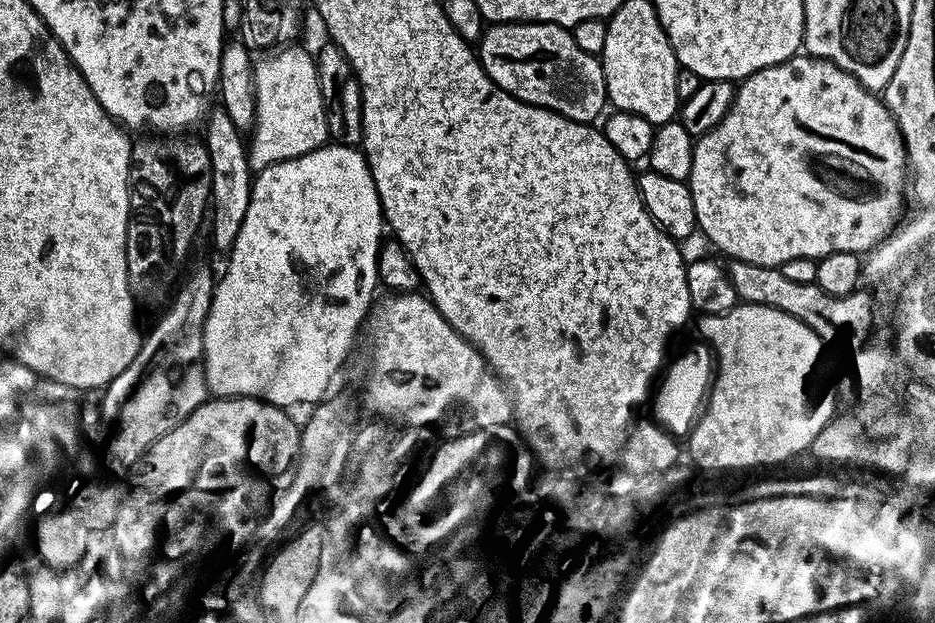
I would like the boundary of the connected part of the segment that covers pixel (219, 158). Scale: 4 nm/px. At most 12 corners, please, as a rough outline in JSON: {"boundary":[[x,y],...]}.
{"boundary":[[224,107],[203,121],[212,244],[232,251],[254,173]]}

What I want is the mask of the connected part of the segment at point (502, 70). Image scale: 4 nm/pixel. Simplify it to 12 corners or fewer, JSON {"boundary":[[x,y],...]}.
{"boundary":[[489,23],[488,77],[579,124],[608,104],[603,63],[561,24]]}

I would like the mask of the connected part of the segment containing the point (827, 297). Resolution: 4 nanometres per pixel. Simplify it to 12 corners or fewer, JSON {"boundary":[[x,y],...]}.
{"boundary":[[729,259],[737,297],[798,318],[825,345],[872,332],[863,290],[826,294],[779,268]]}

